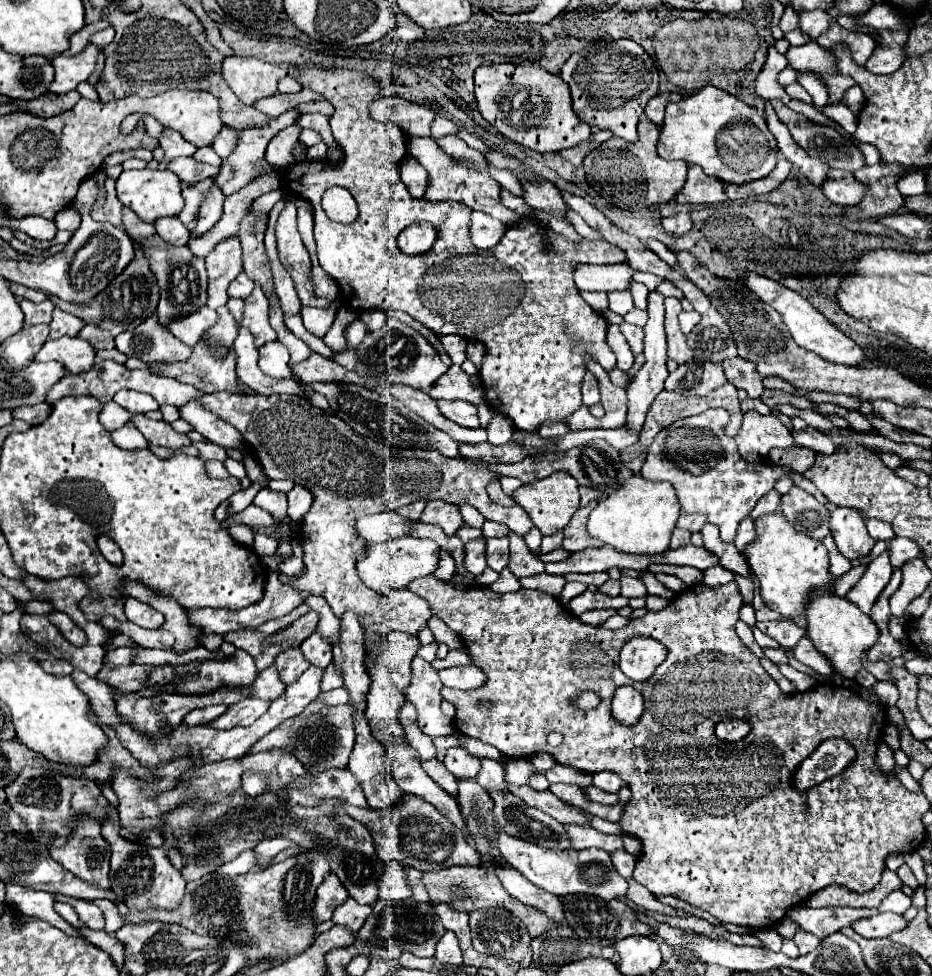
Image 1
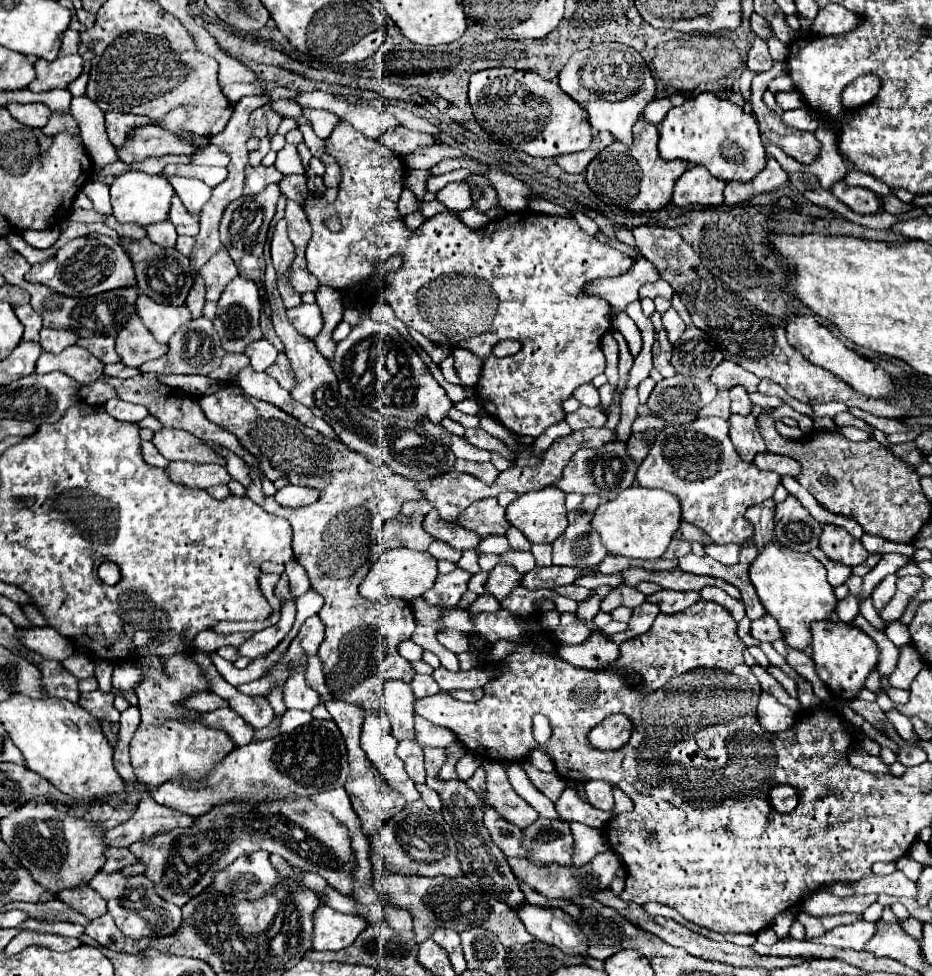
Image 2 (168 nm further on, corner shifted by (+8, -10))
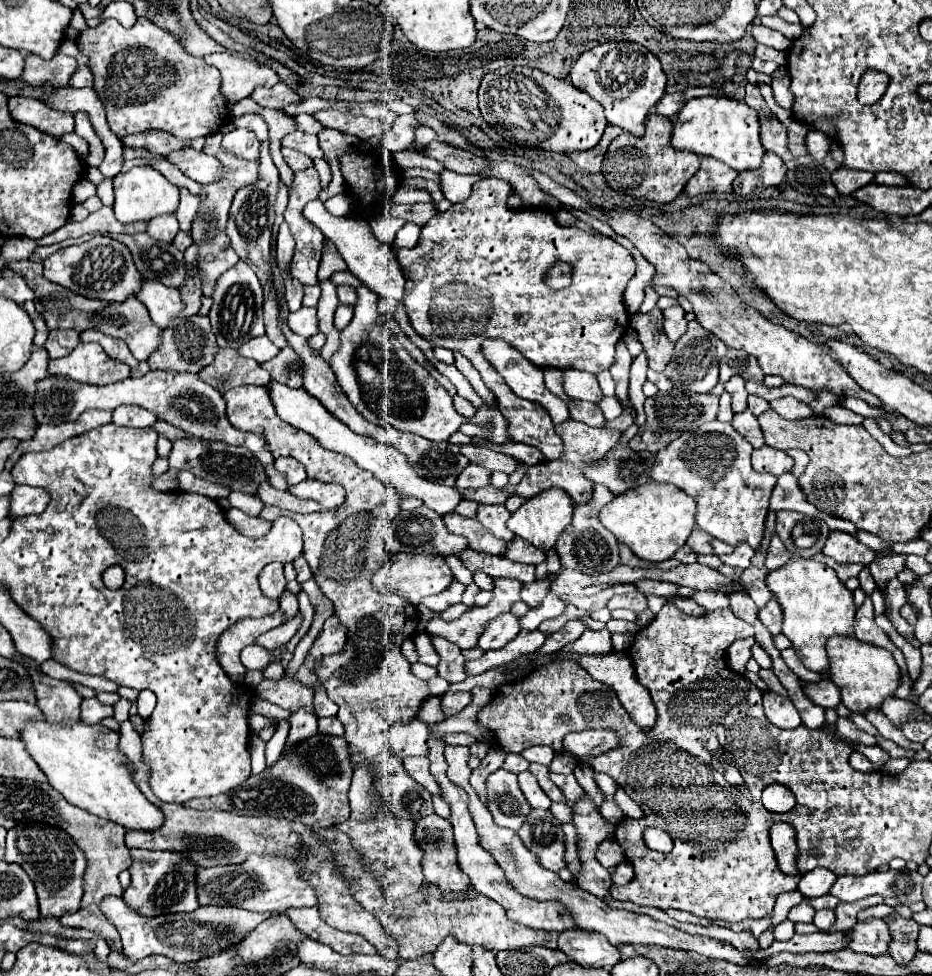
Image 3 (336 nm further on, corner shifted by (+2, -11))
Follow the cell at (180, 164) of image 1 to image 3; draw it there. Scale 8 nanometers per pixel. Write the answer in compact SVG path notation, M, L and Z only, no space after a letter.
M192 147L174 151L172 155L168 155L168 161L176 165L184 175L188 175L190 179L202 185L214 183L216 179L220 179L220 173L222 173L222 165L216 157L206 155L204 151L196 151Z

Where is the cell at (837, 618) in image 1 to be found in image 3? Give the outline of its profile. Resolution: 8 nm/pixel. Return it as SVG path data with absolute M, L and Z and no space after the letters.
M830 637L826 643L830 657L830 679L842 693L842 703L846 709L856 713L866 713L870 709L880 709L882 701L898 689L902 683L900 669L890 651L862 643L854 637Z

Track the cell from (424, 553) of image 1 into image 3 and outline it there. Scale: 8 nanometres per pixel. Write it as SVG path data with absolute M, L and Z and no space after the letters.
M400 553L400 555L390 555L388 557L386 565L380 571L374 573L372 585L380 593L396 593L402 599L406 599L410 605L418 605L422 597L438 595L440 591L448 589L452 579L454 579L454 575L452 575L452 571L446 565L442 555L408 555L408 553Z

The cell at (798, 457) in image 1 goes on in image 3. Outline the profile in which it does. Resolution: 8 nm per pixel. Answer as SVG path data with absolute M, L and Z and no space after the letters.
M768 445L754 449L752 451L752 467L760 473L770 473L770 475L782 475L786 471L792 471L794 459L788 457L784 451L772 449Z

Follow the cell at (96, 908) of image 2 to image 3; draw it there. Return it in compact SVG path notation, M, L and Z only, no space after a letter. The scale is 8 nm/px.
M90 905L82 911L76 911L72 915L64 915L60 919L60 923L64 923L64 927L82 927L82 929L90 929L96 937L104 939L110 949L120 951L120 939L118 939L118 931L116 927L106 919L106 915L100 911L98 905Z

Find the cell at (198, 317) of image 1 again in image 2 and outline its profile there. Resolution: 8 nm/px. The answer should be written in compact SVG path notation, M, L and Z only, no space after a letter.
M144 294L136 302L136 310L146 328L154 334L160 344L168 344L170 338L180 330L180 326L192 320L192 314L190 310L186 310L186 306L178 308L168 304L156 304Z

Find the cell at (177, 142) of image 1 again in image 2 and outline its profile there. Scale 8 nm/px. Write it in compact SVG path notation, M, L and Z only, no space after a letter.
M140 126L136 130L136 136L132 140L126 140L124 146L118 150L120 160L126 164L142 162L146 158L160 158L166 154L174 156L190 156L194 152L194 146L186 140L178 140L176 136L168 134L160 126Z

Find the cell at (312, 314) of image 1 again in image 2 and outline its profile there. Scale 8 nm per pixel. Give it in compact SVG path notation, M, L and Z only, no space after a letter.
M316 302L290 308L286 314L288 314L288 320L292 322L292 326L302 336L306 336L310 340L314 340L322 332L322 328L324 328L324 318L322 318L322 312L320 312Z

